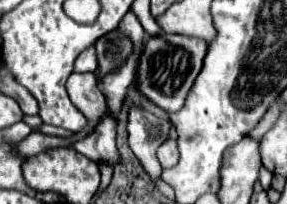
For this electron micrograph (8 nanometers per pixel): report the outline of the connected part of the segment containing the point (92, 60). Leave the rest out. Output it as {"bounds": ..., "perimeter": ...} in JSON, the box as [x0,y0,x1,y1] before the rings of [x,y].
{"bounds":[73,48,97,72],"perimeter":[[[87,48],[81,52],[73,64],[73,72],[95,72],[97,70],[97,58],[95,58],[95,48]]]}

